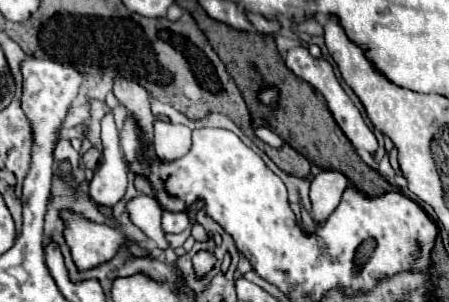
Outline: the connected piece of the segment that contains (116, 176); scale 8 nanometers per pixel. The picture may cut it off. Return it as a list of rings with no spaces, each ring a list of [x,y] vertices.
[[[112,114],[102,120],[102,142],[102,162],[92,176],[90,196],[96,204],[112,208],[124,196],[128,184],[128,170],[122,160],[118,130]]]

